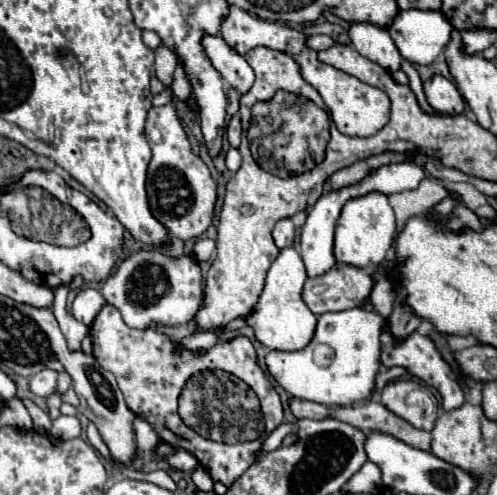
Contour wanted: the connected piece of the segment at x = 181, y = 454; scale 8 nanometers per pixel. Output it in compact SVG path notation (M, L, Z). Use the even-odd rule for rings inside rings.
M176 449L176 453L174 453L172 457L168 457L168 463L170 463L172 467L176 467L178 471L186 471L186 473L194 471L196 465L198 465L196 457L194 457L192 453L186 453L184 449Z

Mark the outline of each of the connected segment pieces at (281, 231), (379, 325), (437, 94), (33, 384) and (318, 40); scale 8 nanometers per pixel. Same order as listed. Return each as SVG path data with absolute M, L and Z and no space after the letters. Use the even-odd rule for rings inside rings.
M280 219L274 227L274 233L272 233L278 249L284 249L286 245L292 245L294 241L294 223L292 219Z
M354 307L346 311L322 313L318 317L314 339L300 351L268 351L266 367L270 375L286 389L288 395L298 399L316 401L322 405L354 405L366 401L374 391L374 381L380 369L380 333L384 329L384 317L378 317L374 309ZM332 347L334 357L328 366L316 365L315 349Z
M432 75L424 81L424 93L434 111L442 115L458 115L464 111L464 99L454 83L442 75Z
M44 369L44 371L36 373L34 377L30 377L30 389L40 397L48 397L56 391L56 379L58 379L56 371Z
M312 35L312 37L308 37L308 45L314 51L322 51L322 49L330 49L334 45L334 41L328 35Z

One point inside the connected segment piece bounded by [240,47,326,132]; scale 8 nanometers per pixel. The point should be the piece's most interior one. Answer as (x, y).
(273, 70)

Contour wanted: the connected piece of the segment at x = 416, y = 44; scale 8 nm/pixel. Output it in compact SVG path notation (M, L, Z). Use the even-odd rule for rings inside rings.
M400 11L390 25L400 55L414 65L430 65L450 39L452 25L440 11Z

